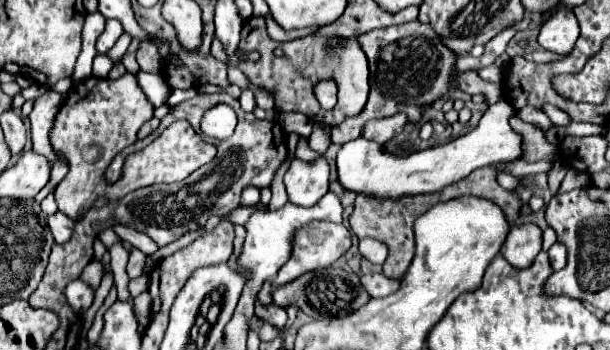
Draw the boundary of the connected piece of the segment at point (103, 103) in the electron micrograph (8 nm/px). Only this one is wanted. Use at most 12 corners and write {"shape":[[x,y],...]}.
{"shape":[[133,74],[69,88],[51,128],[55,188],[77,222],[109,194],[107,166],[151,118]]}

